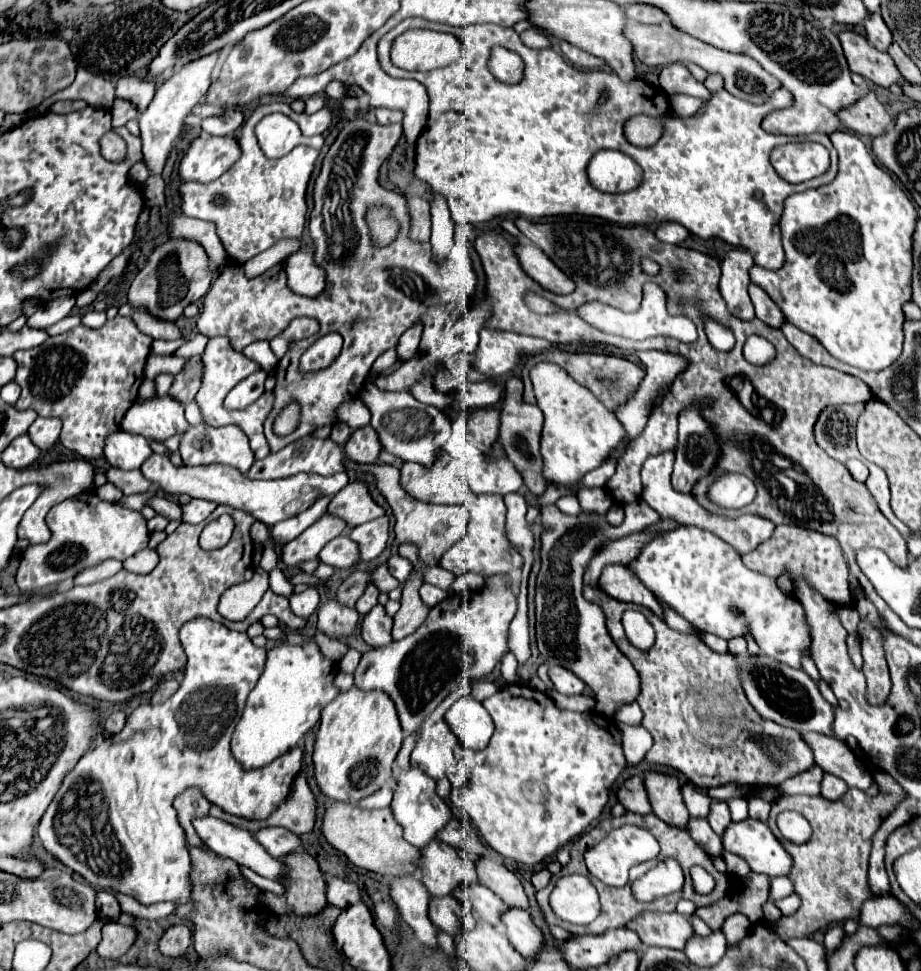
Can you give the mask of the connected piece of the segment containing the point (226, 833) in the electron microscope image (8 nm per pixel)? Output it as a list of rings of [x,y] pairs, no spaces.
[[[204,816],[204,818],[194,818],[192,820],[192,826],[196,828],[200,840],[204,846],[208,846],[212,852],[224,856],[224,858],[230,858],[234,860],[236,864],[240,866],[246,866],[250,870],[254,870],[256,874],[264,876],[264,878],[270,878],[270,880],[280,880],[284,876],[284,864],[276,858],[272,858],[256,840],[254,836],[248,832],[248,830],[242,830],[238,826],[232,826],[224,820],[218,820],[218,818],[212,818],[212,816]]]

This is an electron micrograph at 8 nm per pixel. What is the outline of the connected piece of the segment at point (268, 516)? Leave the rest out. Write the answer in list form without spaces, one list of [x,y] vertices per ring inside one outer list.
[[[152,454],[142,464],[142,474],[172,494],[188,494],[192,498],[204,498],[218,504],[228,504],[236,510],[242,510],[250,516],[254,516],[258,522],[264,522],[266,526],[274,526],[276,522],[282,522],[284,518],[296,516],[304,510],[308,510],[318,498],[334,496],[338,494],[346,482],[346,474],[334,474],[334,476],[318,476],[318,474],[296,474],[292,478],[282,480],[248,480],[240,470],[232,466],[204,466],[204,468],[192,468],[182,466],[176,468],[170,458]]]

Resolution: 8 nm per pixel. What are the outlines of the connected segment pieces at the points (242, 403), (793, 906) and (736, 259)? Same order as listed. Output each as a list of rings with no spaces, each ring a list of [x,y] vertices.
[[[264,370],[250,374],[246,380],[242,380],[240,384],[236,384],[230,390],[230,394],[224,400],[224,408],[226,410],[242,410],[242,408],[254,404],[264,394],[264,380],[266,380]]]
[[[790,894],[790,896],[782,898],[782,900],[778,900],[776,906],[782,910],[782,914],[792,914],[792,912],[796,912],[798,906],[800,906],[800,896]]]
[[[734,248],[722,260],[722,278],[720,278],[720,294],[730,310],[730,314],[740,320],[756,318],[752,300],[748,296],[748,268],[754,264],[752,254],[748,250]]]

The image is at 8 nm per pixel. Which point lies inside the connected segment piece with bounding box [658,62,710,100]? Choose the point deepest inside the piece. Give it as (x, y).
(675, 79)

